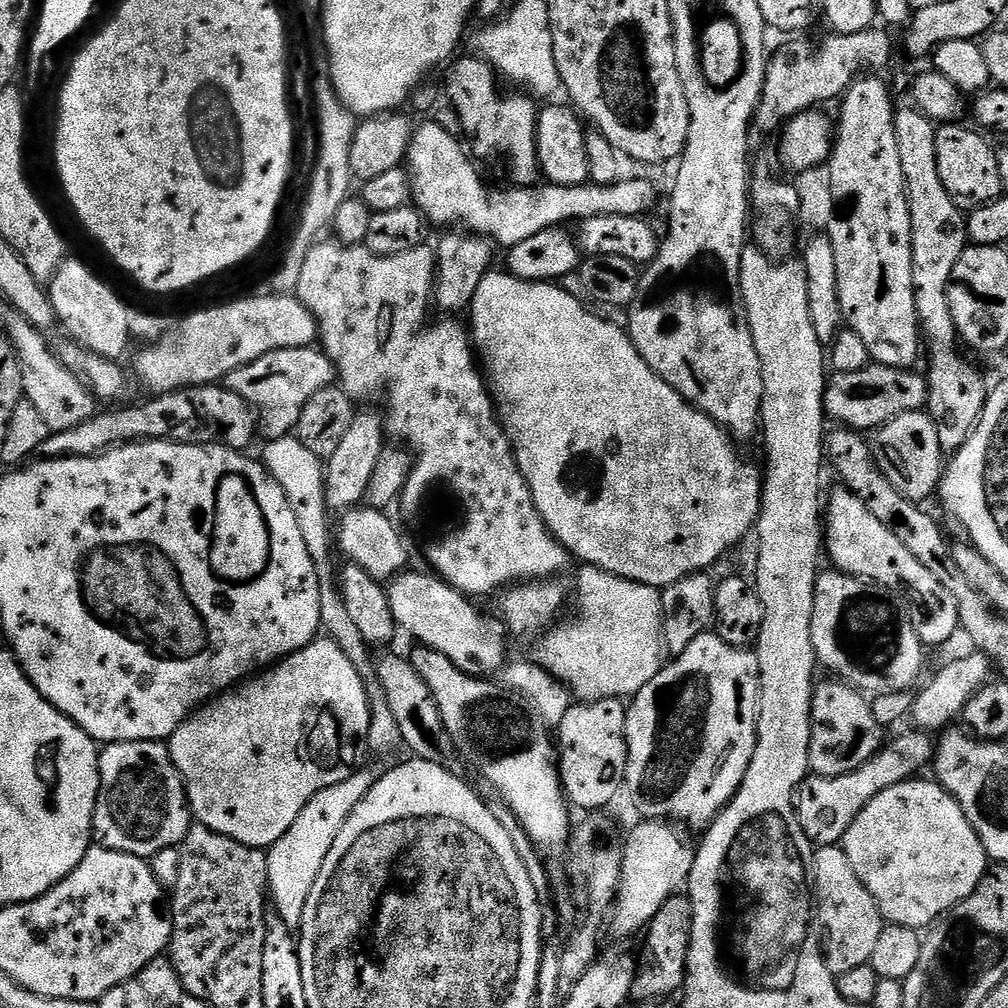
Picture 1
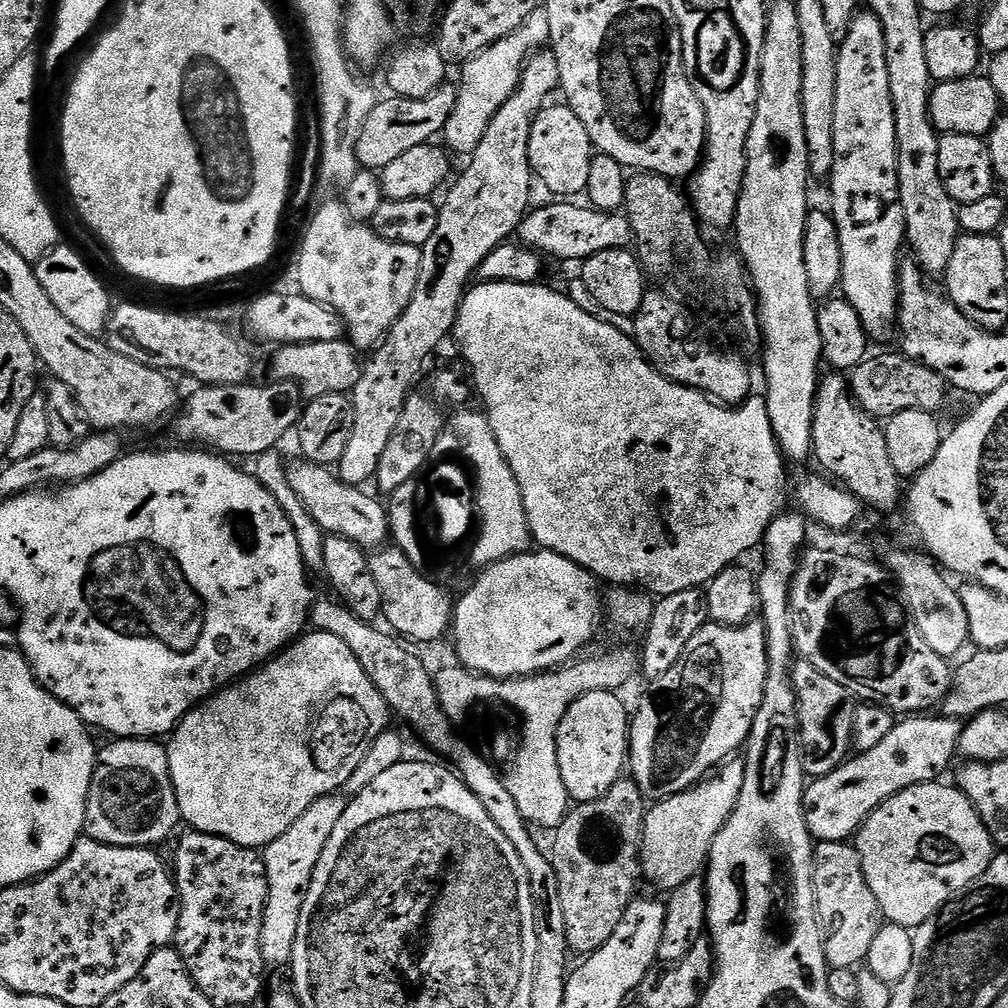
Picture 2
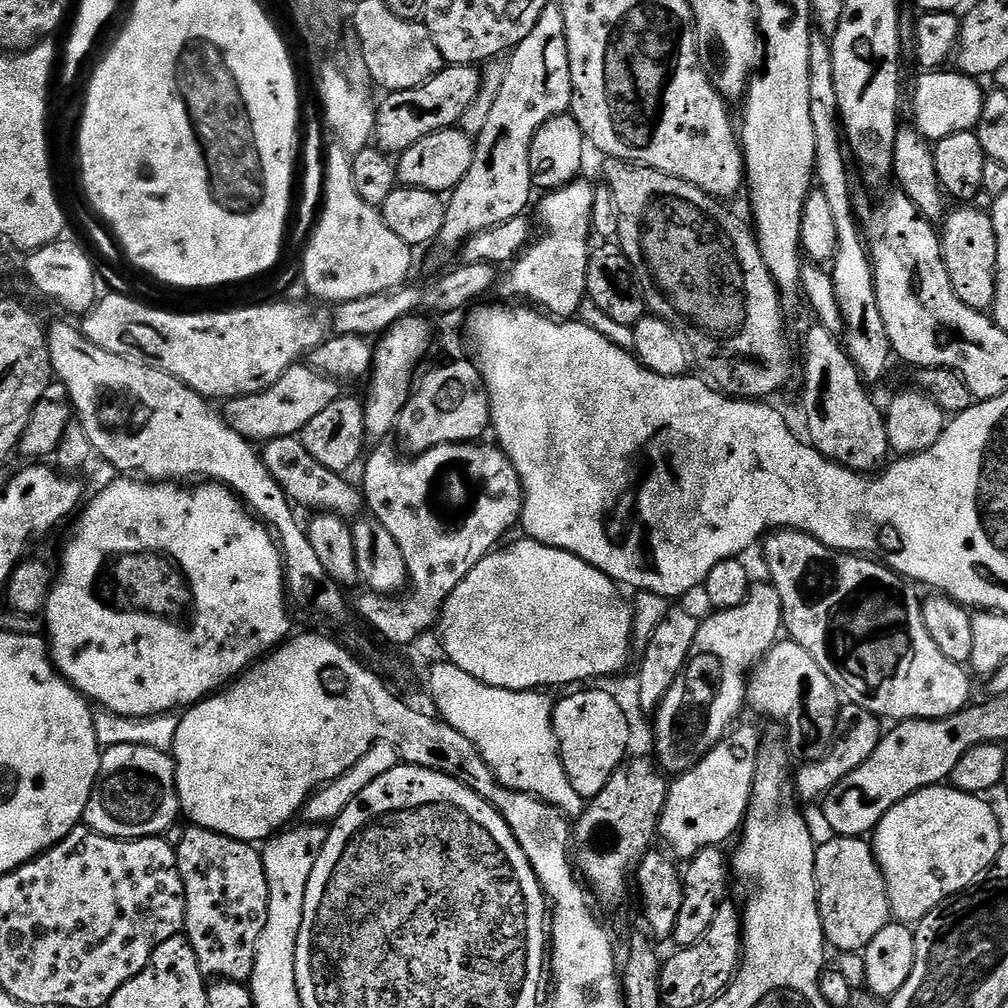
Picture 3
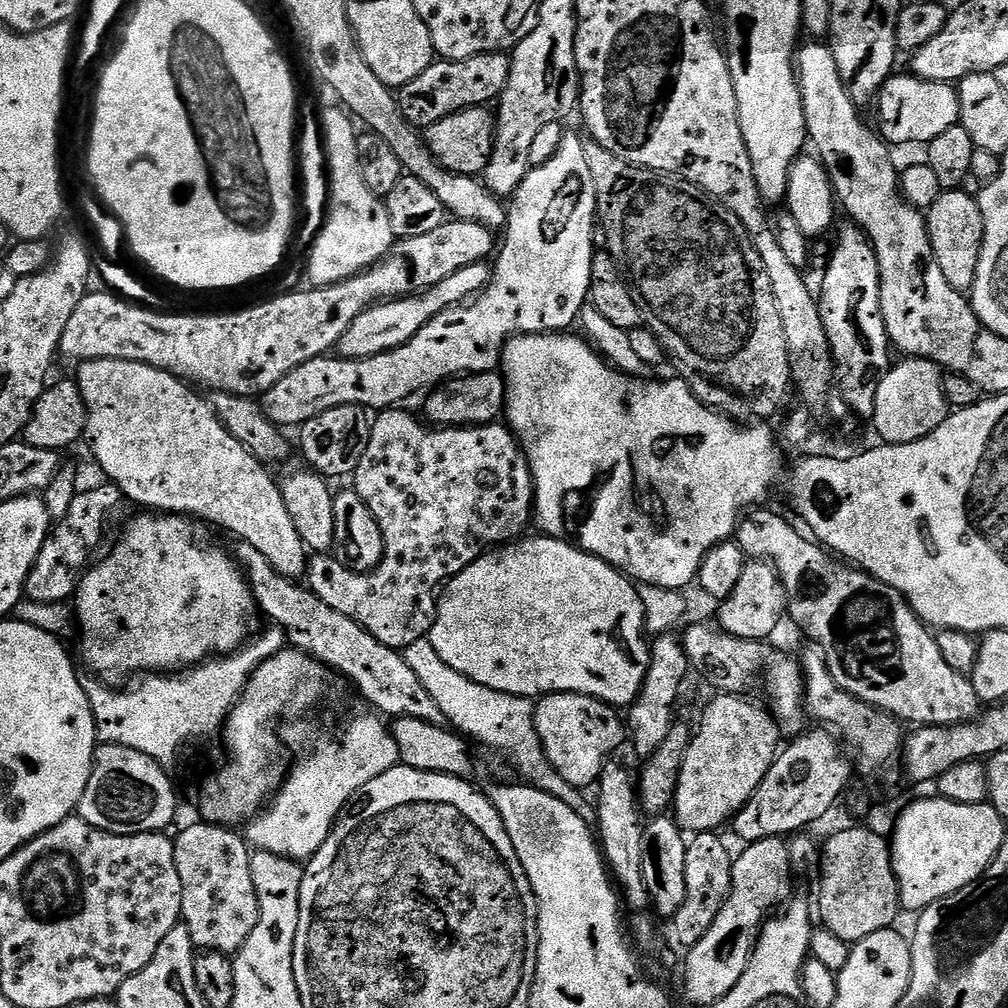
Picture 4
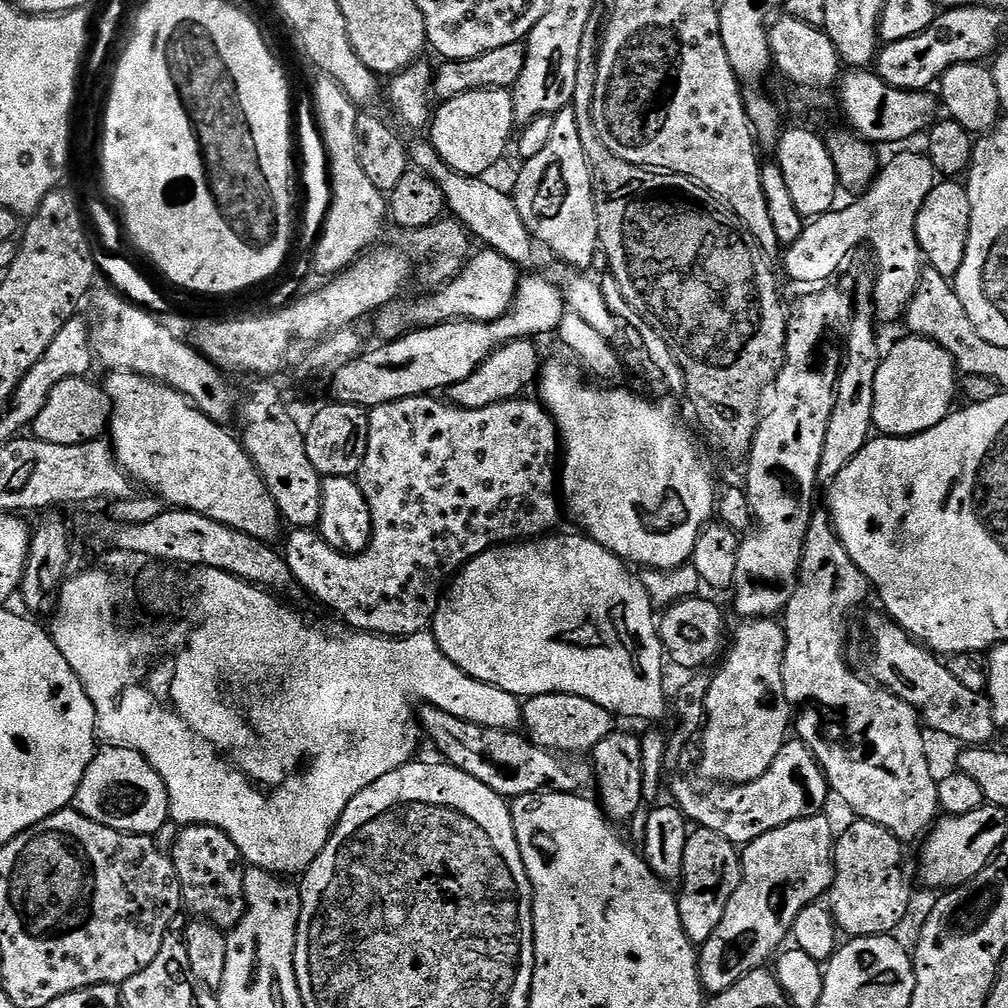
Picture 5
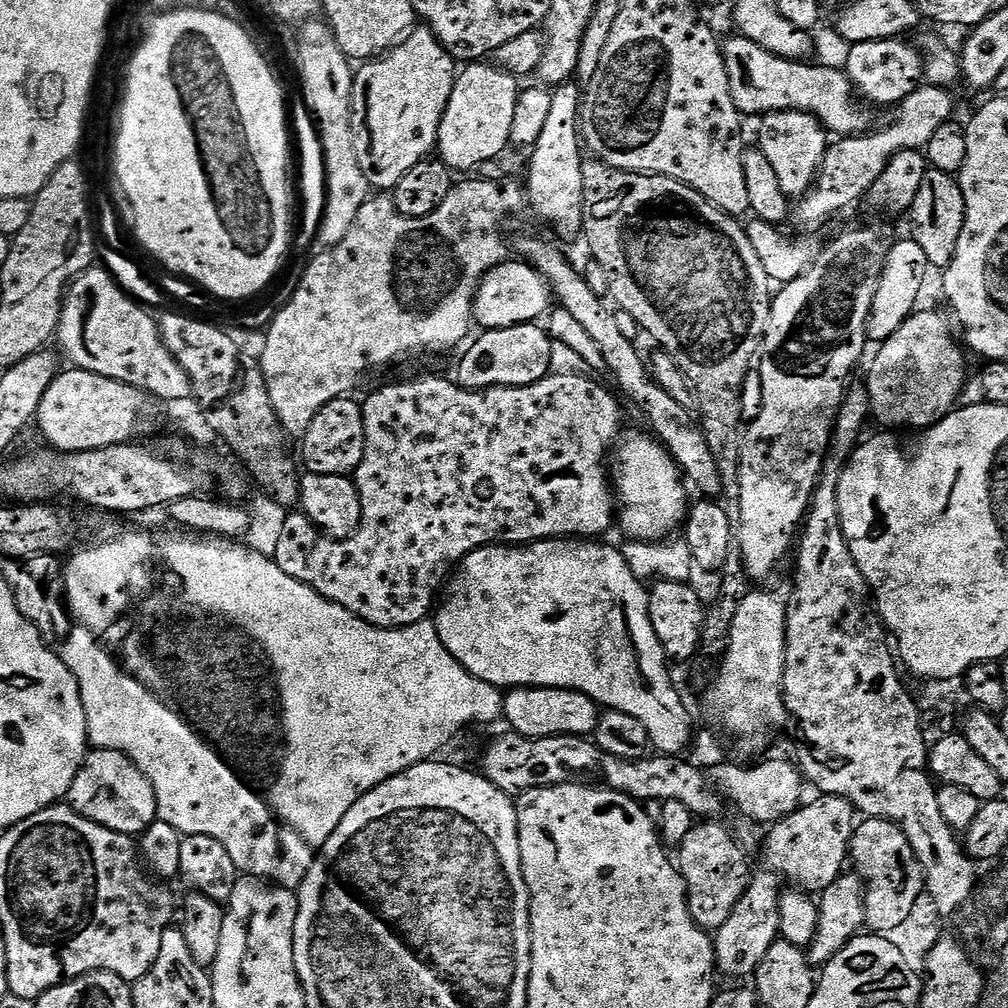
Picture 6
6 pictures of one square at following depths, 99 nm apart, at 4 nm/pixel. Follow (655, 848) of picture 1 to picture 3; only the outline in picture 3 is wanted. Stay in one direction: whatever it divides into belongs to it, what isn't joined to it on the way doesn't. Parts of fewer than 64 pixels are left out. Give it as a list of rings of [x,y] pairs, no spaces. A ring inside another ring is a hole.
[[[741,723],[733,727],[728,735],[722,737],[699,762],[688,772],[679,773],[676,780],[667,785],[668,797],[665,800],[664,812],[661,814],[659,835],[669,849],[676,848],[677,857],[691,858],[697,856],[704,848],[723,845],[723,840],[728,840],[741,831],[744,818],[748,814],[752,803],[752,783],[756,773],[756,763],[758,762],[758,750],[762,732],[750,725]]]

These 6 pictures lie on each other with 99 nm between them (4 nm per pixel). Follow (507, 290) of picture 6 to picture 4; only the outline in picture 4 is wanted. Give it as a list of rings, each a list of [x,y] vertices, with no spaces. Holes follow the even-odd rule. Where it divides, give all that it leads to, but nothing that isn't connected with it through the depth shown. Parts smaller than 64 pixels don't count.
[[[487,263],[471,264],[462,266],[462,270],[458,270],[458,274],[450,274],[450,278],[442,278],[438,286],[426,292],[373,304],[362,314],[358,314],[358,318],[350,322],[350,330],[342,334],[338,345],[339,355],[346,360],[361,360],[410,342],[410,338],[414,338],[414,334],[418,334],[418,330],[422,330],[426,322],[430,322],[447,308],[457,307],[479,296],[487,288],[491,278],[492,269]]]

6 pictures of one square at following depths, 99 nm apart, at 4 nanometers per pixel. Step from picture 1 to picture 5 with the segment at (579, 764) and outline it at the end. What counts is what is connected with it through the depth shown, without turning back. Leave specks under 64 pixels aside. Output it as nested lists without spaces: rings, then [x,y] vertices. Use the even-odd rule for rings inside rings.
[[[551,692],[530,696],[522,704],[522,728],[529,740],[547,752],[557,754],[588,754],[614,730],[613,713],[590,702],[590,698],[578,698],[565,692]]]

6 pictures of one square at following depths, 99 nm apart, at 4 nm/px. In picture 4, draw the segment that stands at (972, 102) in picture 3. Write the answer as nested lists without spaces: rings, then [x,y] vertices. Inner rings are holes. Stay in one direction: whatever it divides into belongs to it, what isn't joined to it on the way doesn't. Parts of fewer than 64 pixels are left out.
[[[911,74],[889,76],[874,101],[878,135],[885,144],[920,144],[927,146],[938,134],[960,123],[960,93],[951,84],[930,82]]]

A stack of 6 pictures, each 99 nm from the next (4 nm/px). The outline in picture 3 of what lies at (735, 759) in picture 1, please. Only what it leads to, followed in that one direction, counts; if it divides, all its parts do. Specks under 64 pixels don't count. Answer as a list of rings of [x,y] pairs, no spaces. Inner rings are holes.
[[[771,582],[753,583],[748,589],[748,596],[742,602],[742,606],[721,608],[711,614],[713,616],[708,621],[704,620],[699,625],[697,637],[693,642],[691,659],[678,674],[669,692],[665,694],[654,712],[654,760],[665,773],[688,772],[722,737],[732,731],[734,725],[741,719],[740,711],[745,711],[748,679],[754,665],[778,643],[782,636],[784,611],[778,590]]]

